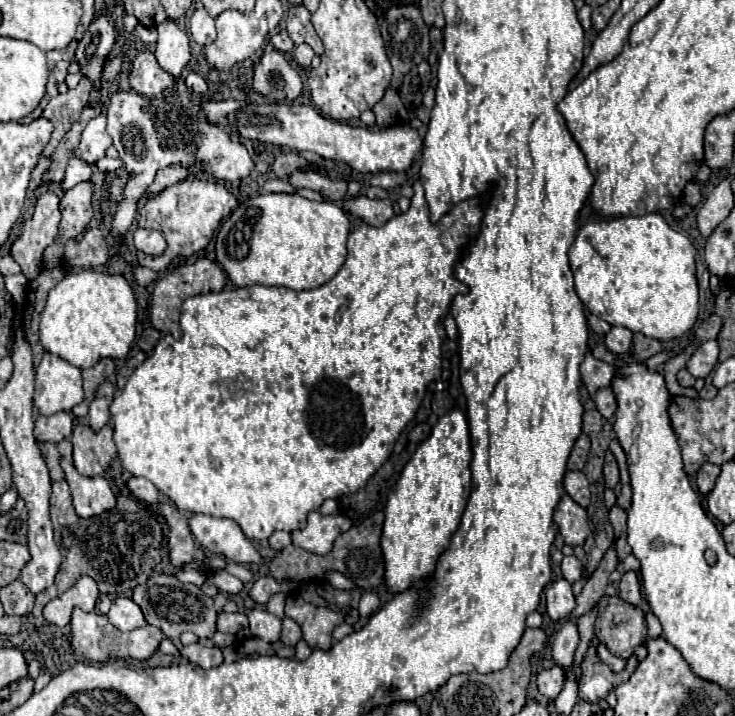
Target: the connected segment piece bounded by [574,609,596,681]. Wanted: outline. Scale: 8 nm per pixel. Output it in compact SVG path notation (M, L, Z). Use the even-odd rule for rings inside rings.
M592 609L588 615L580 617L578 619L578 631L580 631L580 643L578 643L578 649L574 653L574 677L576 681L580 681L580 665L582 665L582 659L594 639L594 619L596 619L596 609Z

